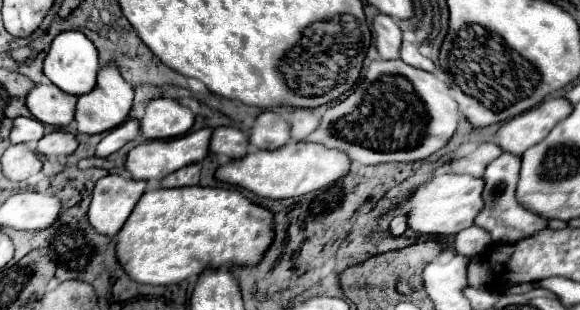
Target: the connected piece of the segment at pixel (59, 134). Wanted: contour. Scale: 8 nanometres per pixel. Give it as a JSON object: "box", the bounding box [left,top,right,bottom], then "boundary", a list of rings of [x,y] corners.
{"box":[36,131,78,155],"boundary":[[[52,131],[46,133],[38,143],[36,143],[36,151],[42,155],[70,155],[74,149],[78,147],[78,141],[72,133],[68,131]]]}

